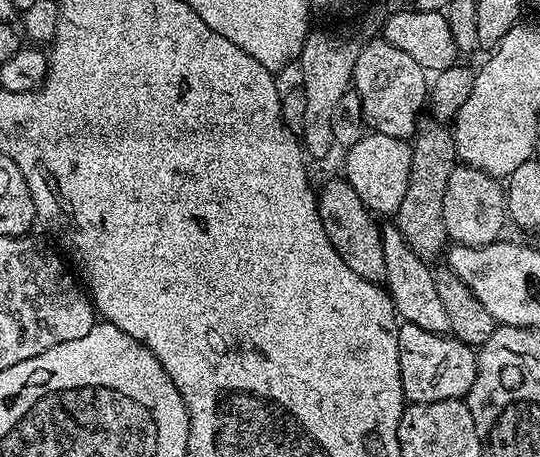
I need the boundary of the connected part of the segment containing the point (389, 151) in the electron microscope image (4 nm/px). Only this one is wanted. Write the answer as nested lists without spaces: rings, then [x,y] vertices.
[[[373,131],[361,136],[355,145],[344,152],[345,171],[343,177],[359,193],[359,201],[374,216],[396,216],[399,205],[403,205],[403,196],[407,194],[407,185],[411,181],[412,146],[406,140],[387,137]]]

